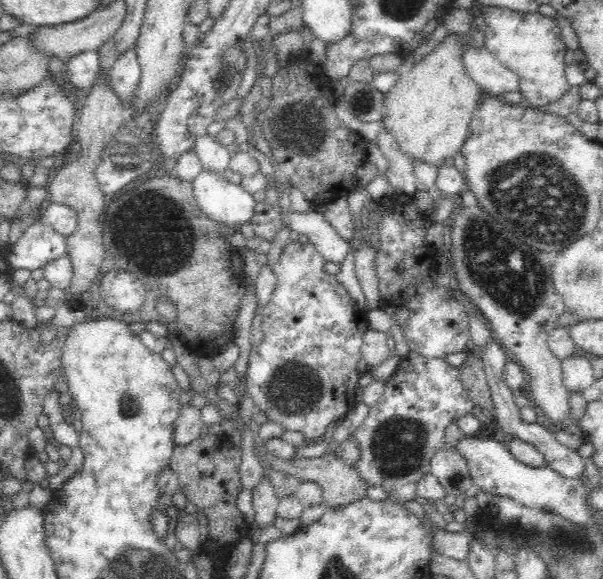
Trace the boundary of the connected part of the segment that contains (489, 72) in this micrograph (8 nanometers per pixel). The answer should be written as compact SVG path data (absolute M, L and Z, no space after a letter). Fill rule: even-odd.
M468 44L463 60L468 75L481 87L484 94L503 97L511 91L519 91L519 77L502 65L485 46L474 49Z

